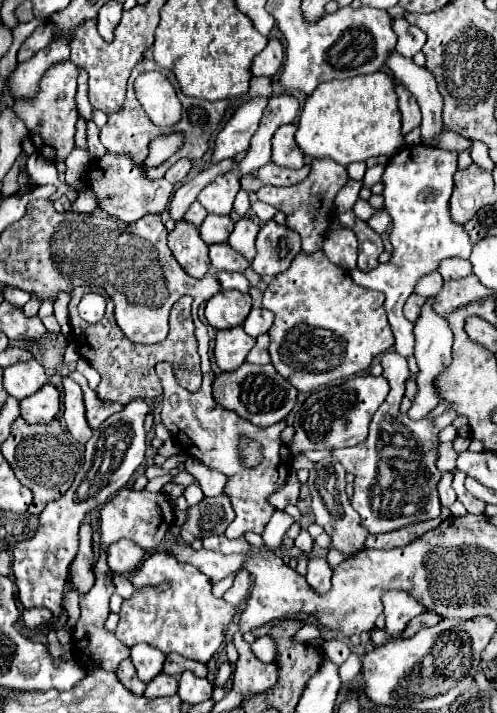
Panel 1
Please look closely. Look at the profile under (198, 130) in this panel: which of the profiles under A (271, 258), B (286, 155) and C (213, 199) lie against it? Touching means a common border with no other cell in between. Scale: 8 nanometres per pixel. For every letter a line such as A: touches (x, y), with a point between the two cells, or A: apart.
A: apart
B: apart
C: apart

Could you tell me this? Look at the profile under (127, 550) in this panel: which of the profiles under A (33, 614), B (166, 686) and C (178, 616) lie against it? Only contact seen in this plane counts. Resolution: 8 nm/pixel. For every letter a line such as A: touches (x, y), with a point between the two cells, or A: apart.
A: apart
B: apart
C: touches (140, 565)

